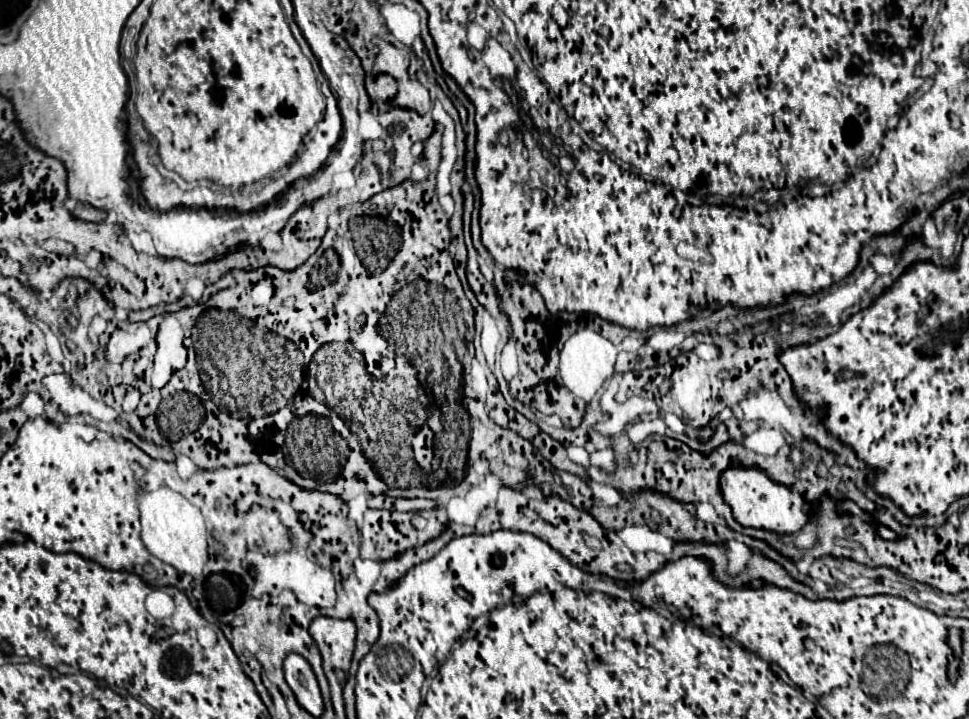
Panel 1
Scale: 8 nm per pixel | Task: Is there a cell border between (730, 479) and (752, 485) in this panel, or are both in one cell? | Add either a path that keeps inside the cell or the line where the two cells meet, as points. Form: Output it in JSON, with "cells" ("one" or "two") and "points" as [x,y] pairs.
{"cells":"one","points":[[744,478]]}

